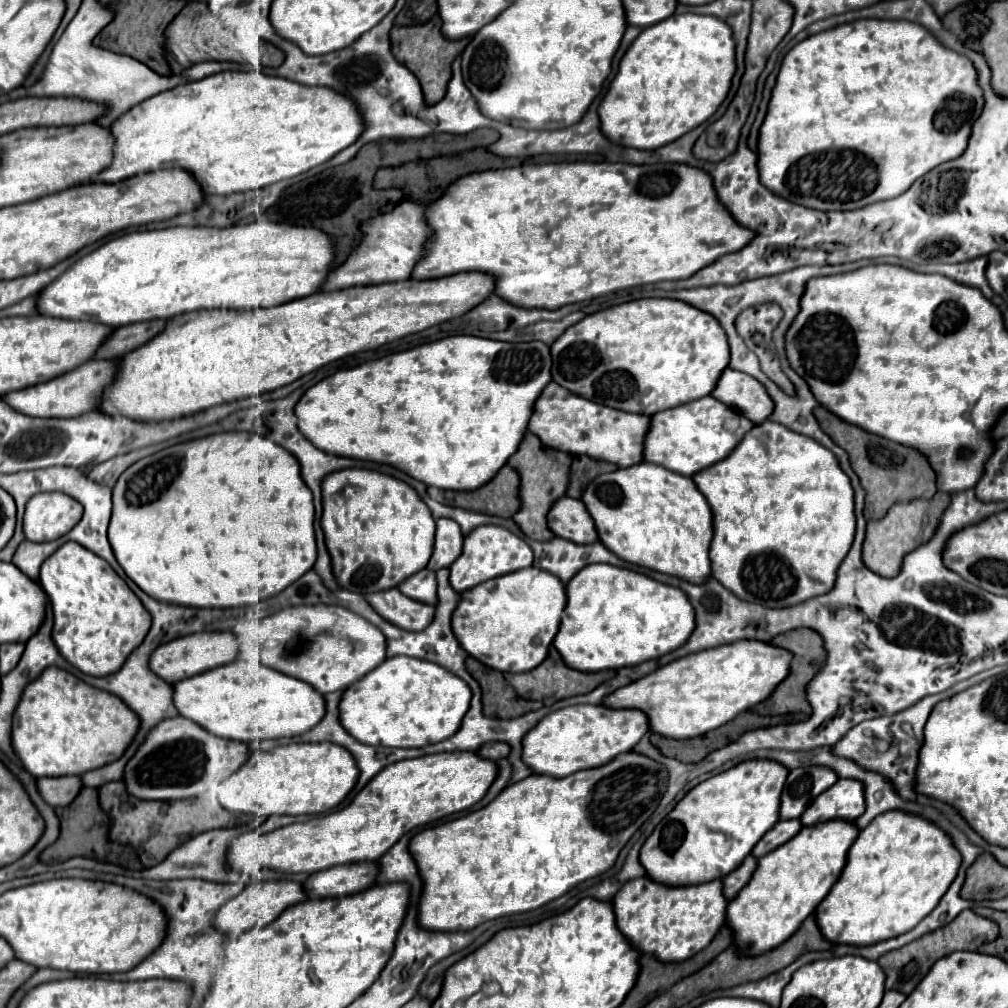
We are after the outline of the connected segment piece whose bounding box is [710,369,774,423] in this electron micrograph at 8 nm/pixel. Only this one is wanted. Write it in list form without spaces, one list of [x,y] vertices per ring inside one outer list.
[[[734,369],[722,371],[710,395],[728,405],[732,411],[744,415],[752,423],[766,421],[770,417],[770,411],[774,409],[774,403],[766,389],[762,387],[762,383]]]

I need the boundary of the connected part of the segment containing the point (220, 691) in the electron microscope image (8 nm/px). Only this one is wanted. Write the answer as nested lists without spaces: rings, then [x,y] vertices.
[[[234,661],[178,681],[174,685],[174,705],[182,717],[192,719],[206,731],[246,743],[302,735],[326,713],[322,693],[260,661]]]

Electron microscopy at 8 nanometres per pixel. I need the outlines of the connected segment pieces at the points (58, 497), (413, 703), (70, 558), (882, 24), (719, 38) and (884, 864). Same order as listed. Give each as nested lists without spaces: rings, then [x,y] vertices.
[[[36,493],[26,503],[24,535],[42,543],[66,535],[82,519],[82,505],[64,493]]]
[[[388,657],[344,691],[340,723],[354,739],[366,745],[424,747],[456,733],[470,699],[470,687],[448,669],[416,657]]]
[[[68,541],[52,553],[42,563],[40,583],[54,611],[54,643],[86,675],[106,677],[116,673],[150,631],[152,617],[126,581],[104,559],[98,559],[80,543]]]
[[[858,19],[852,23],[838,25],[834,29],[810,35],[808,39],[794,45],[788,55],[782,61],[782,69],[776,79],[776,87],[772,89],[772,99],[768,105],[768,115],[760,129],[758,139],[758,171],[760,181],[774,191],[776,195],[784,195],[784,199],[790,199],[798,205],[806,205],[810,209],[818,211],[850,211],[866,207],[868,203],[884,201],[902,195],[916,179],[932,171],[934,167],[958,159],[966,147],[972,133],[972,125],[980,117],[984,109],[984,91],[978,83],[978,71],[974,63],[948,47],[944,47],[926,27],[912,21],[890,21],[890,19]]]
[[[684,13],[678,17],[672,15],[658,25],[646,27],[622,57],[618,75],[614,77],[598,109],[602,133],[610,141],[624,147],[634,147],[634,149],[664,147],[716,113],[716,109],[730,91],[734,73],[736,73],[736,45],[734,45],[734,33],[728,27],[728,23],[724,23],[714,15],[696,15],[696,13]]]
[[[890,811],[890,815],[878,815],[878,819],[870,823],[870,827],[858,833],[854,845],[848,851],[848,863],[842,875],[832,885],[824,901],[816,907],[814,915],[818,929],[822,931],[822,937],[826,941],[854,947],[874,945],[878,941],[898,937],[916,927],[916,923],[922,921],[938,905],[938,901],[954,881],[960,863],[962,857],[952,847],[950,837],[936,825],[904,811]]]

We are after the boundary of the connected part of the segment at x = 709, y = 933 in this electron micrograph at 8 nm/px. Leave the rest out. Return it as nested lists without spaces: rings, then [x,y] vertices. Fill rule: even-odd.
[[[648,877],[632,879],[612,899],[616,927],[640,951],[654,955],[662,963],[680,963],[702,951],[724,925],[728,901],[722,895],[722,883],[710,881],[688,887],[666,887]]]

